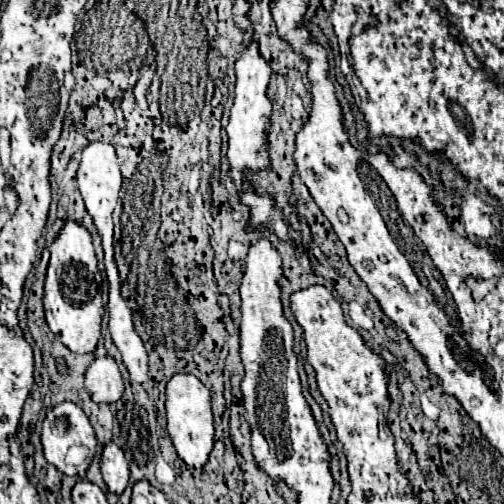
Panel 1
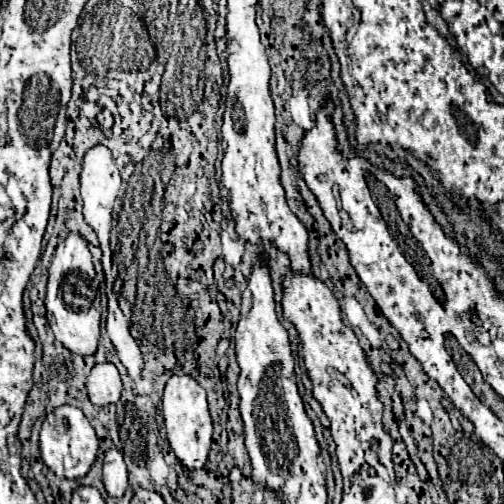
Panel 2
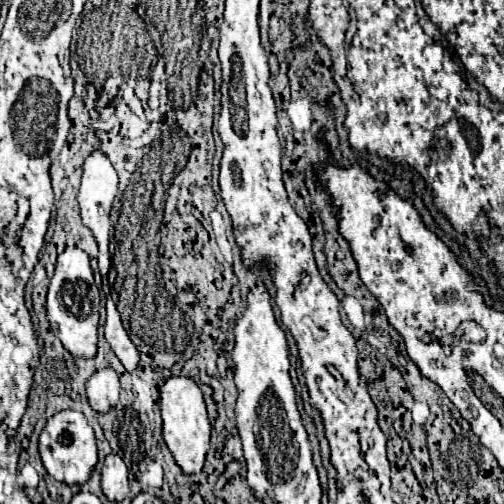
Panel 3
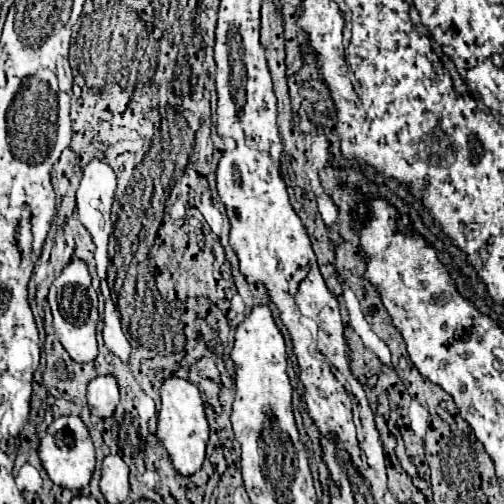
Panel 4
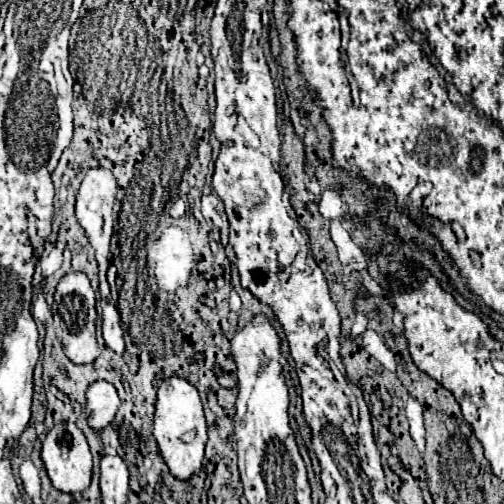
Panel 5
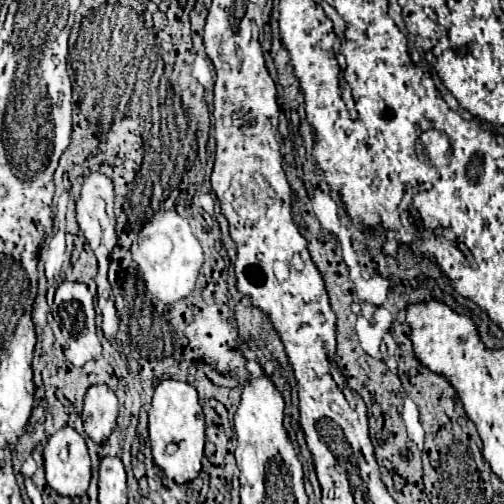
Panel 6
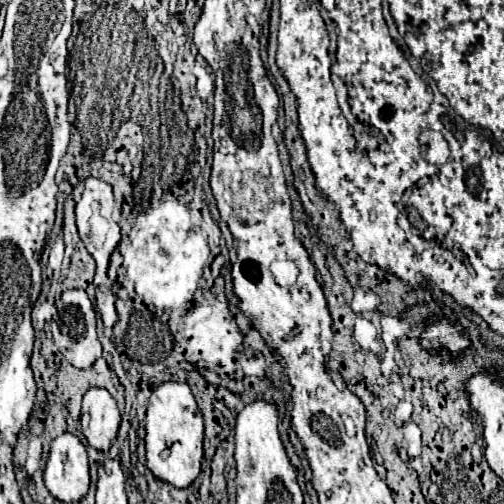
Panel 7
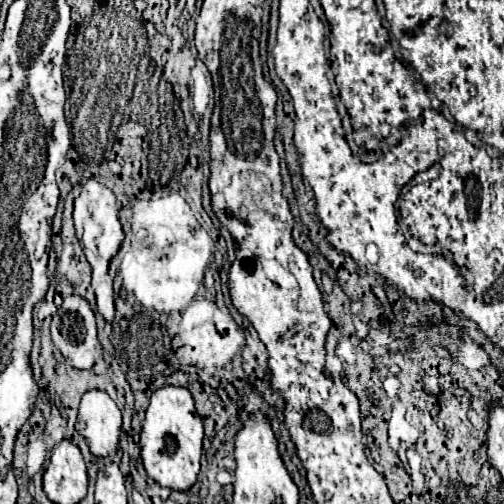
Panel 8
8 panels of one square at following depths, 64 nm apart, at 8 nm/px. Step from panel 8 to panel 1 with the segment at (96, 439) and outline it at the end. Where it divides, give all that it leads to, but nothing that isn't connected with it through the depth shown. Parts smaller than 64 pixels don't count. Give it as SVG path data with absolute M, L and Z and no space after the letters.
M106 354L96 358L86 370L86 390L94 402L118 402L124 394L124 380L116 360Z

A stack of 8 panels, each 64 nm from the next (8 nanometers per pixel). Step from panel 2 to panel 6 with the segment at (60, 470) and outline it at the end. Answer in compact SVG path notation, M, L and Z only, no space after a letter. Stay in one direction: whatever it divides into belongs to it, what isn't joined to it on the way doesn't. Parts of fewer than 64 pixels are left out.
M64 426L48 438L44 446L44 466L46 466L46 480L54 492L58 492L60 496L70 496L70 498L86 494L90 476L92 476L92 464L90 464L84 438L72 426Z

